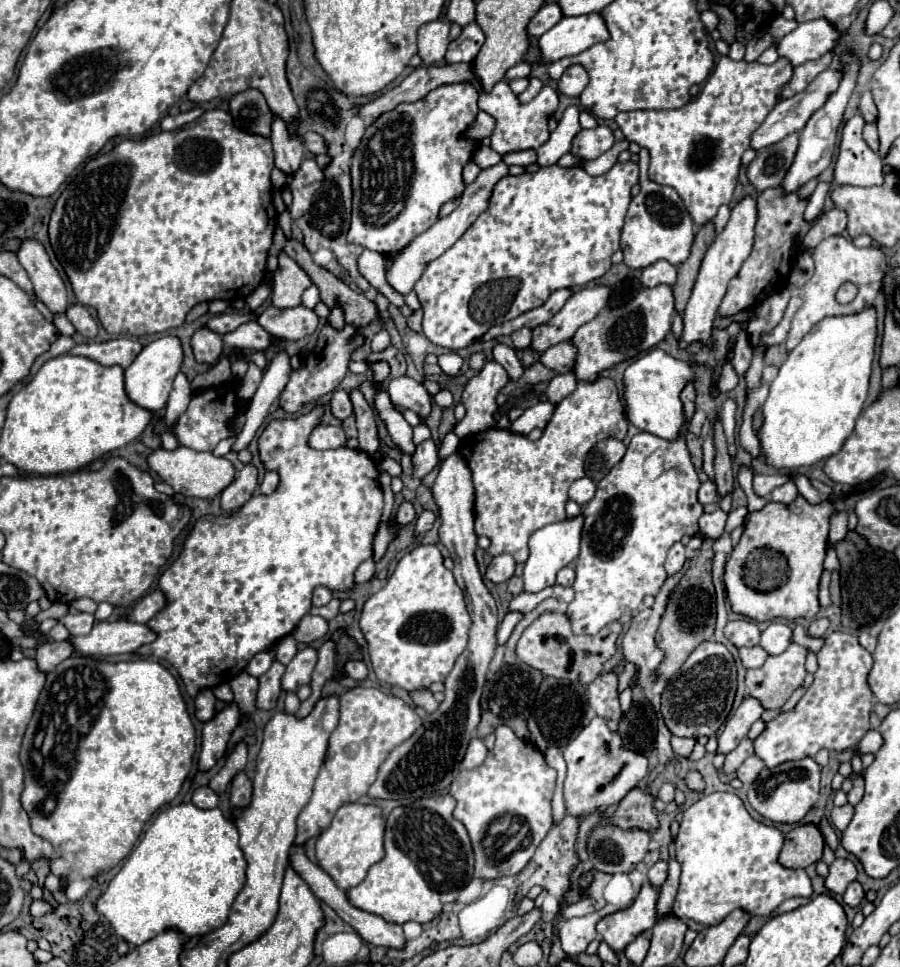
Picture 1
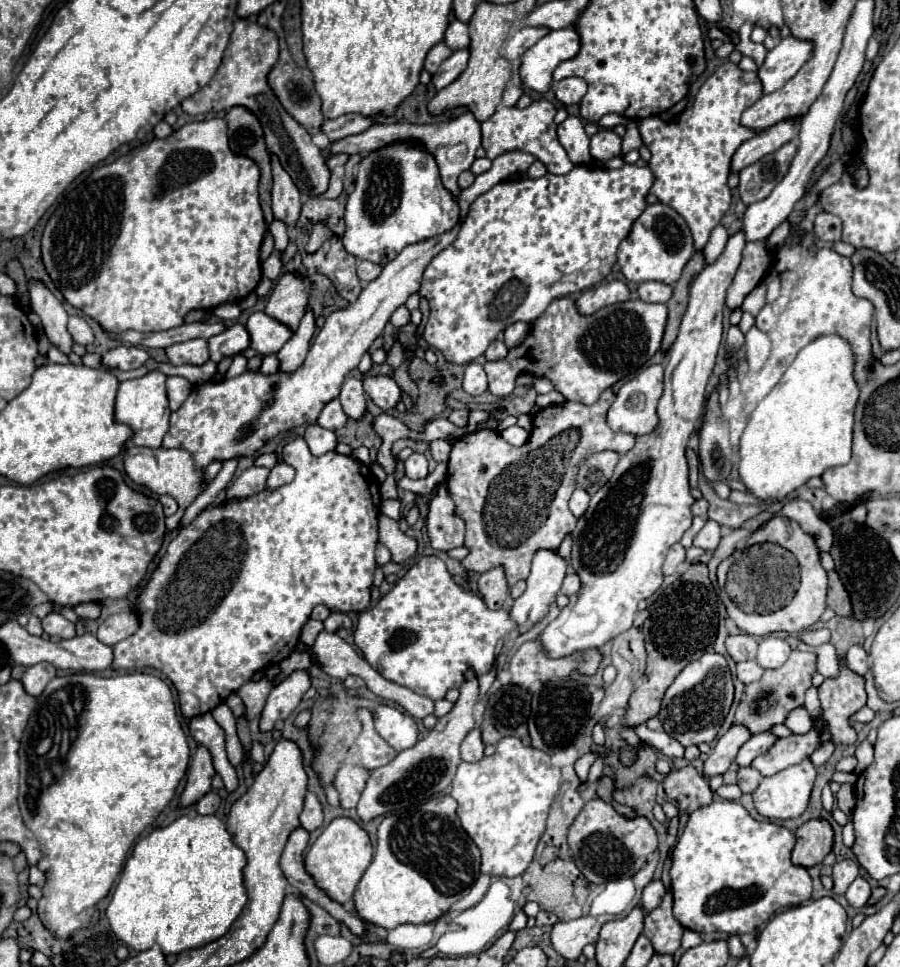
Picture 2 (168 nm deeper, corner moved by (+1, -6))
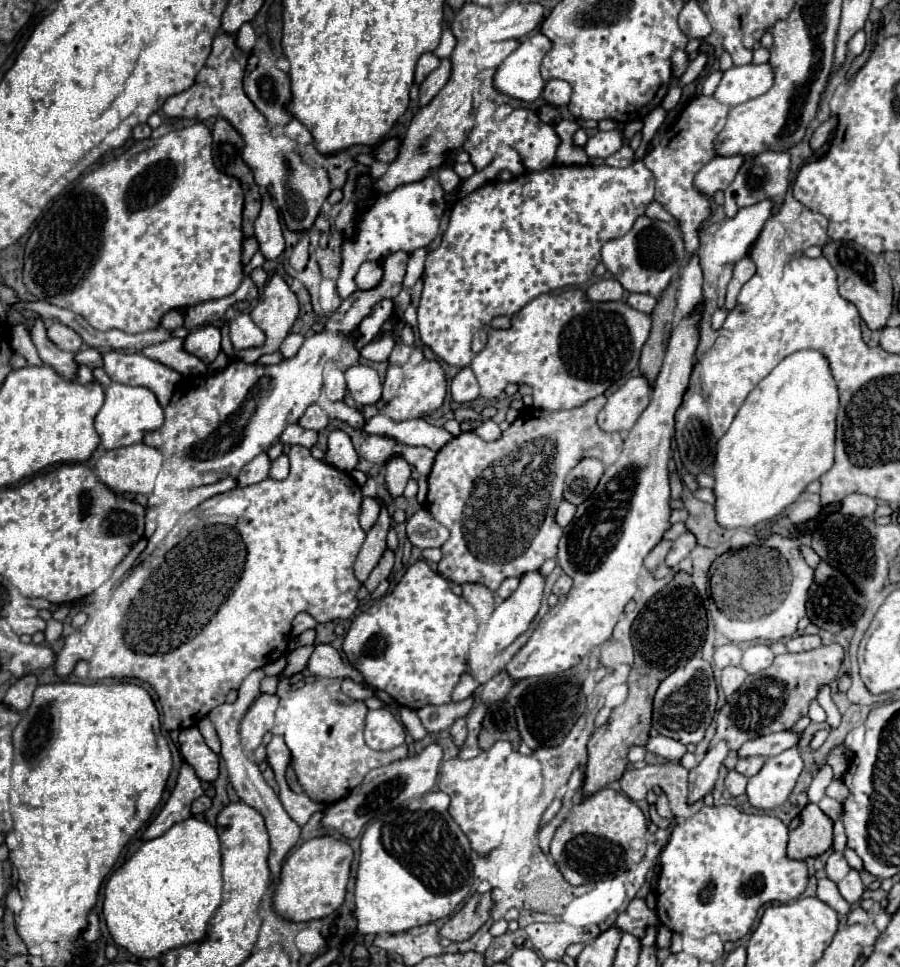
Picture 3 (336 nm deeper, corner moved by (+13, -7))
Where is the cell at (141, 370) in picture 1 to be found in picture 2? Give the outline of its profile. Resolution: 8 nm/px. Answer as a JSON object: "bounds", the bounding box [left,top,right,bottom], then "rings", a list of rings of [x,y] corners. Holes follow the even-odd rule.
{"bounds":[115,371,169,447],"rings":[[[151,371],[143,375],[141,379],[129,379],[119,385],[117,399],[115,399],[115,423],[123,423],[131,427],[133,435],[129,443],[139,445],[139,447],[161,447],[163,435],[167,433],[169,427],[169,401],[165,393],[165,375],[161,371]]]}

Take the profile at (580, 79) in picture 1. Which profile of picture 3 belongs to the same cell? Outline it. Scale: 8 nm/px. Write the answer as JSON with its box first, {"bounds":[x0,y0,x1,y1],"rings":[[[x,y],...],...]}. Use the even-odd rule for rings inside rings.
{"bounds":[543,80,571,106],"rings":[[[549,80],[545,84],[543,98],[553,106],[565,106],[571,98],[571,86],[565,80]]]}

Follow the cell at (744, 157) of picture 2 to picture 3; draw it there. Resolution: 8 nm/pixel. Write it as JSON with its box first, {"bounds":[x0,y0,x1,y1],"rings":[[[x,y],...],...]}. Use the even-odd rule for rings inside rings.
{"bounds":[695,154,745,198],"rings":[[[735,154],[735,156],[715,156],[709,164],[705,164],[697,176],[695,176],[695,186],[699,192],[703,192],[707,198],[713,198],[717,190],[725,190],[731,180],[735,178],[737,170],[741,168],[745,156]]]}

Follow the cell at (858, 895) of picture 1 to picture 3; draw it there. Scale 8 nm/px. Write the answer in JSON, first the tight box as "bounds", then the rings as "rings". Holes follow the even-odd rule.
{"bounds":[837,870,865,904],"rings":[[[849,870],[849,874],[847,874],[837,886],[839,886],[841,896],[843,896],[849,904],[859,902],[861,896],[863,896],[863,892],[865,892],[865,886],[863,886],[857,870]]]}

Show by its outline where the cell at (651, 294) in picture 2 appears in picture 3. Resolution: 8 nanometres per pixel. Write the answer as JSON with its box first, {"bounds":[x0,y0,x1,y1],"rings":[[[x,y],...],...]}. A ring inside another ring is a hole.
{"bounds":[627,294,657,312],"rings":[[[629,294],[629,300],[627,304],[635,310],[641,310],[641,312],[651,312],[653,306],[657,304],[657,298],[655,296],[649,296],[649,294]]]}

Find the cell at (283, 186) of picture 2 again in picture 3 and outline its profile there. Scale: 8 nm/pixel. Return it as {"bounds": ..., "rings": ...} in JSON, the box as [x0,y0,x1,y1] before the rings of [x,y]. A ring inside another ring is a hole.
{"bounds":[255,192,285,260],"rings":[[[263,192],[261,212],[255,220],[255,238],[259,242],[261,254],[267,260],[275,260],[285,248],[285,240],[281,234],[281,218],[277,208],[273,206],[273,198],[269,192]]]}

